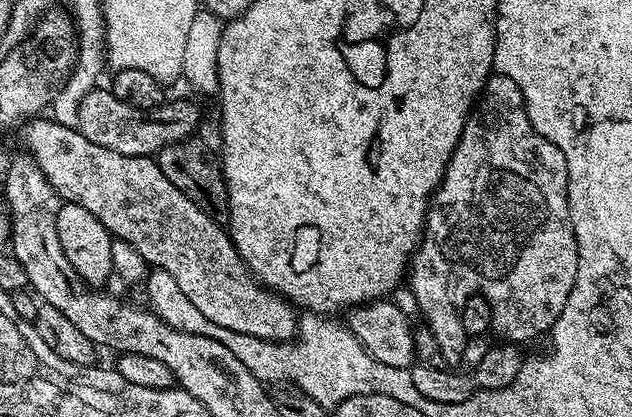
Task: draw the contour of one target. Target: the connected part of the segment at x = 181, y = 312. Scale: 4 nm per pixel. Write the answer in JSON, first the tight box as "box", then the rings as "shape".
{"box":[145,267,291,384],"shape":[[[154,267],[145,279],[145,287],[147,286],[147,294],[149,303],[155,314],[159,316],[163,322],[171,327],[177,328],[179,331],[189,332],[191,335],[209,336],[210,339],[217,340],[219,344],[224,344],[237,360],[249,372],[253,373],[259,381],[265,384],[287,384],[291,376],[291,341],[290,342],[273,342],[261,340],[259,337],[247,336],[245,333],[233,332],[232,329],[221,327],[214,324],[213,321],[206,319],[200,311],[185,296],[185,292],[181,292],[181,288],[177,285],[177,280],[173,276],[165,272],[164,269]]]}

